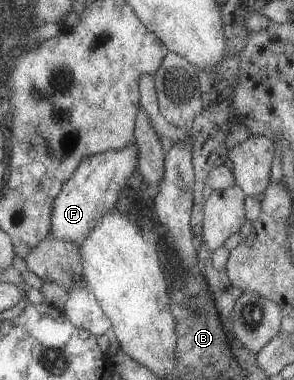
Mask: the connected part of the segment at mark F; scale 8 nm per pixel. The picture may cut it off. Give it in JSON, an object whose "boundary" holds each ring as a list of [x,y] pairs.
{"boundary":[[[135,140],[120,150],[107,150],[83,158],[74,174],[61,186],[51,206],[50,234],[61,241],[72,241],[80,245],[87,237],[89,230],[102,216],[110,213],[124,182],[137,166],[137,148]]]}

